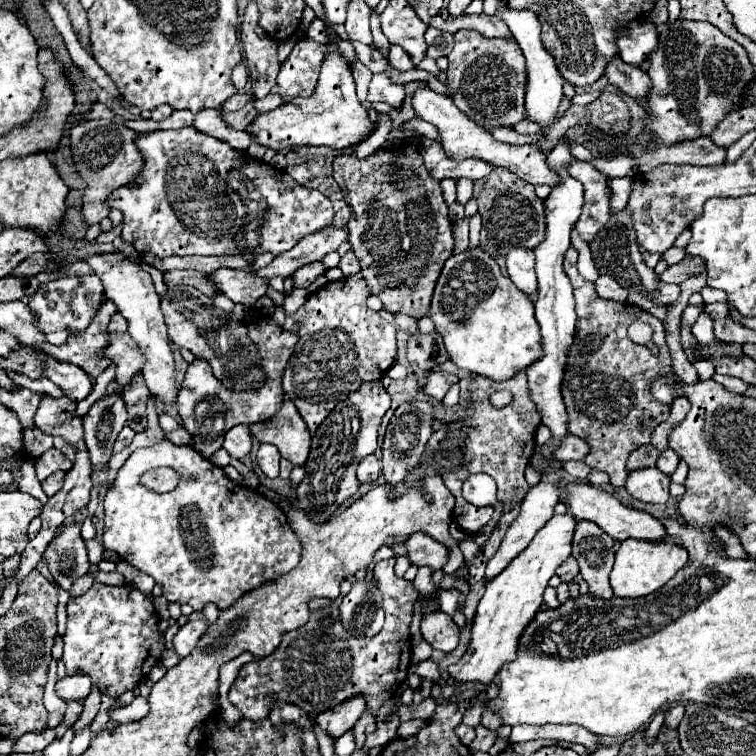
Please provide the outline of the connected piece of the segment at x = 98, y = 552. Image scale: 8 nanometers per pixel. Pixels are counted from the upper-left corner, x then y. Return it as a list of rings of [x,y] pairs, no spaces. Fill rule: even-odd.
[[[93,539],[93,541],[87,541],[87,551],[89,551],[89,561],[93,563],[93,565],[97,565],[101,559],[103,559],[103,545],[97,541],[97,539]]]

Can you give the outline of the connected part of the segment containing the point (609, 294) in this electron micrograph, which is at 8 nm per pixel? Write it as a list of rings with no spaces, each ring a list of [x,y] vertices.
[[[599,277],[595,281],[595,287],[597,287],[597,293],[601,293],[605,299],[613,299],[613,301],[621,301],[621,303],[627,303],[629,299],[629,291],[621,285],[615,283],[615,279],[611,277]]]

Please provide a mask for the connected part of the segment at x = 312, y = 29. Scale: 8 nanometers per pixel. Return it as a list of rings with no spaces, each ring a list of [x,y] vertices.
[[[315,17],[315,19],[311,21],[311,25],[307,27],[305,35],[309,35],[309,37],[315,39],[315,41],[321,41],[323,44],[327,43],[329,40],[327,35],[325,35],[325,25],[323,25],[323,21],[321,21],[319,17]]]

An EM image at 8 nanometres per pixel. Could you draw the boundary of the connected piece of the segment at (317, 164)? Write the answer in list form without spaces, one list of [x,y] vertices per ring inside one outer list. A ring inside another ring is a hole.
[[[295,147],[293,151],[287,153],[287,173],[297,179],[297,183],[321,191],[325,197],[331,199],[333,209],[335,209],[335,219],[333,227],[345,229],[351,209],[345,203],[345,197],[339,189],[339,185],[333,179],[331,173],[331,163],[337,151],[331,147]]]

